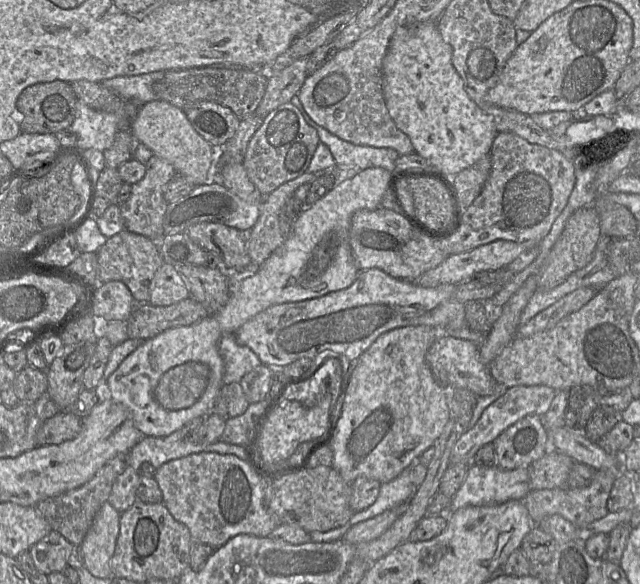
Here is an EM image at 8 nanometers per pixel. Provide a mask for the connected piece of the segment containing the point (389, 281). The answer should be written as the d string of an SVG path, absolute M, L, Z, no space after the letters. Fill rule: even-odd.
M379 269L360 271L357 279L346 289L324 296L273 305L243 324L234 334L241 345L250 348L262 364L272 367L288 366L301 358L315 358L317 354L331 350L344 355L349 361L359 357L383 333L407 326L429 326L449 332L466 323L465 303L455 297L455 284L421 287L414 282L395 279Z

